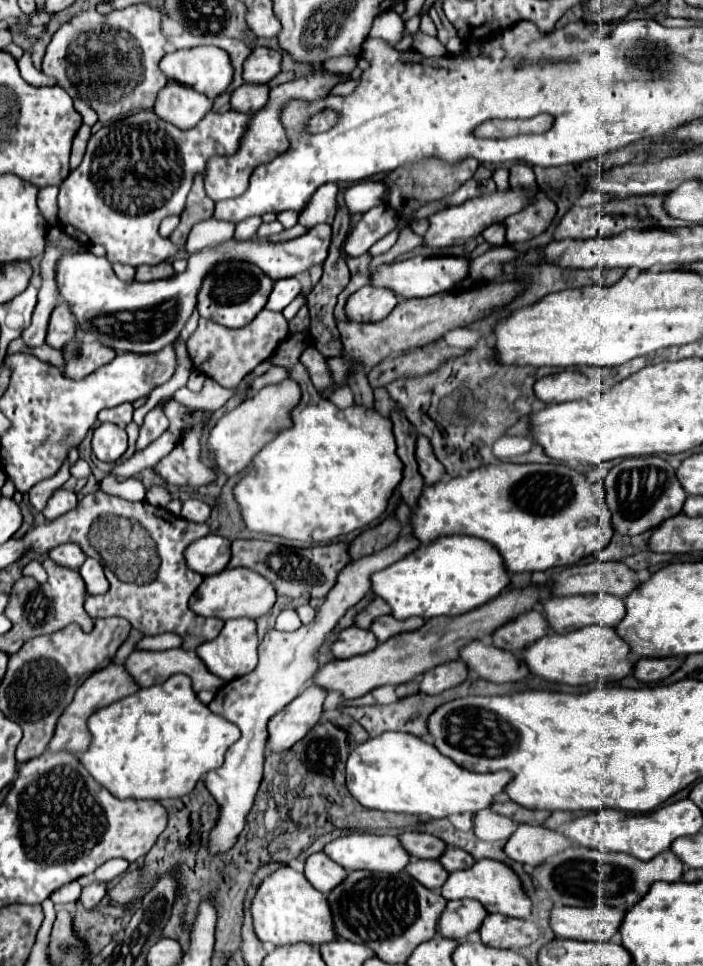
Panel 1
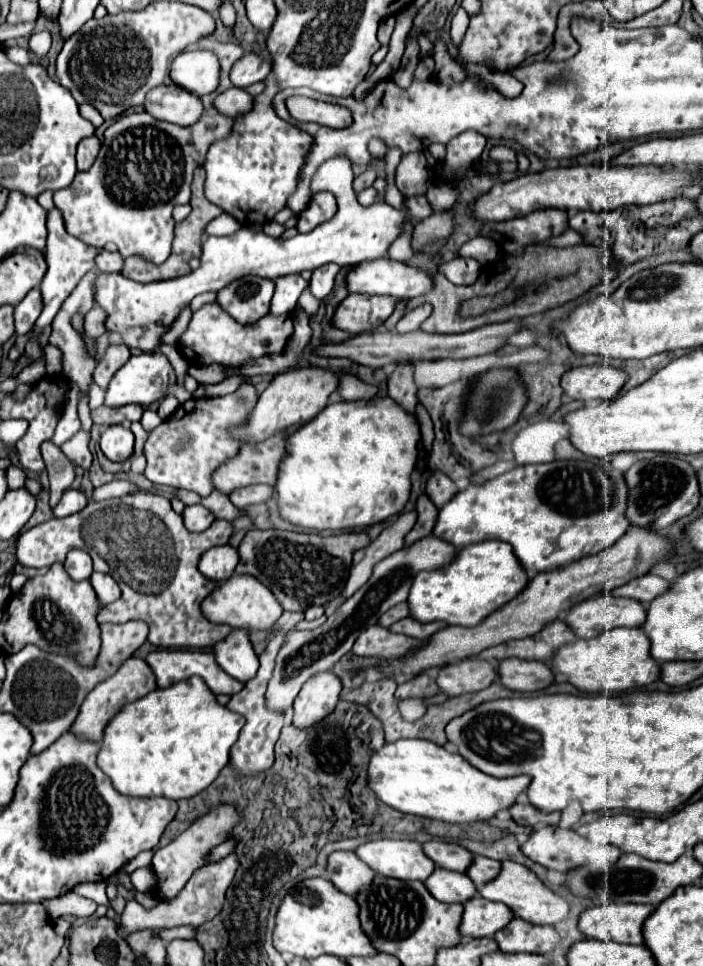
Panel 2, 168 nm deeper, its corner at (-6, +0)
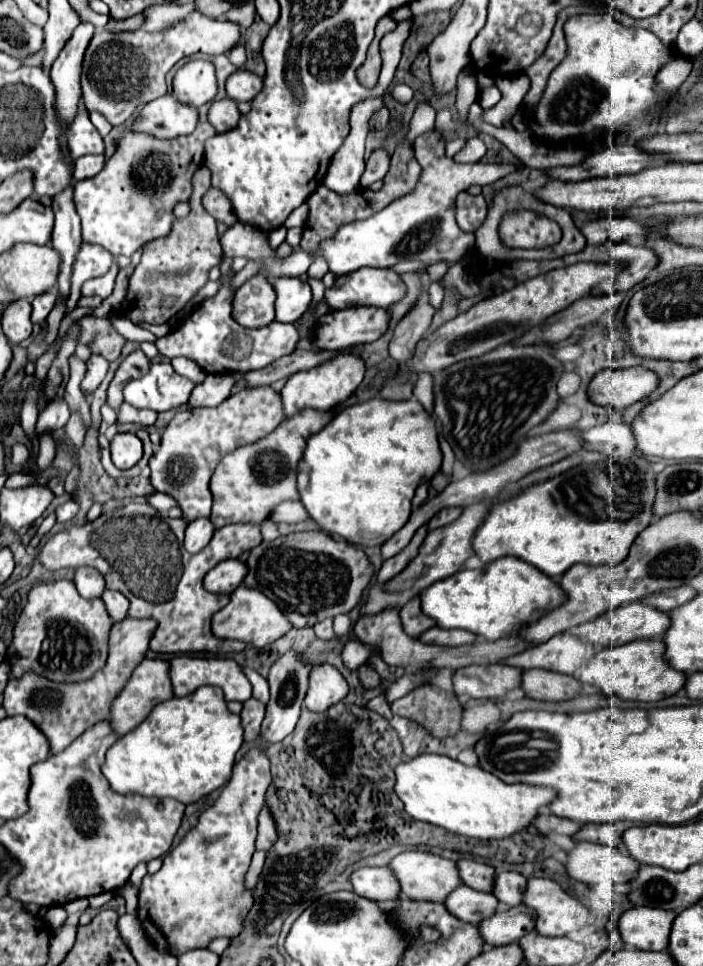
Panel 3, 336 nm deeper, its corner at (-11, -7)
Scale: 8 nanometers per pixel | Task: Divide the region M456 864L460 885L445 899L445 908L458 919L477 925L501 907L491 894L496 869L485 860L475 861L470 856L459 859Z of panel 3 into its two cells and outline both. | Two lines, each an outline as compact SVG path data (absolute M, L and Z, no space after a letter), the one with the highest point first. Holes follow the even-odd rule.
M470 856L459 859L456 864L460 882L476 891L491 892L496 872L494 866L486 864L485 860L475 861Z
M463 882L449 893L444 905L453 916L473 925L491 917L501 907L500 902L491 892L476 891Z

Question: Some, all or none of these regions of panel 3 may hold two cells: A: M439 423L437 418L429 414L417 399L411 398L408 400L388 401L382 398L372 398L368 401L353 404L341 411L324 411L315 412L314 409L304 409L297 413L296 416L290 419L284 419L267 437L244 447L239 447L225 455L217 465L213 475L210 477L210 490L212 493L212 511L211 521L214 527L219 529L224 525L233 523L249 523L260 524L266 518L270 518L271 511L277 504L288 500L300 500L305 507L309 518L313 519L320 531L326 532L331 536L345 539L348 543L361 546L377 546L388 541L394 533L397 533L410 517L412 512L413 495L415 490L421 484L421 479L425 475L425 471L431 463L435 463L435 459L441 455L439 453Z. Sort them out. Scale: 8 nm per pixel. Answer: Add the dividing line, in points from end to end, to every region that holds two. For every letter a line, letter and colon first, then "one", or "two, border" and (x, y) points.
A: two, border (335, 413), (322, 428), (306, 439), (295, 474), (299, 499)

